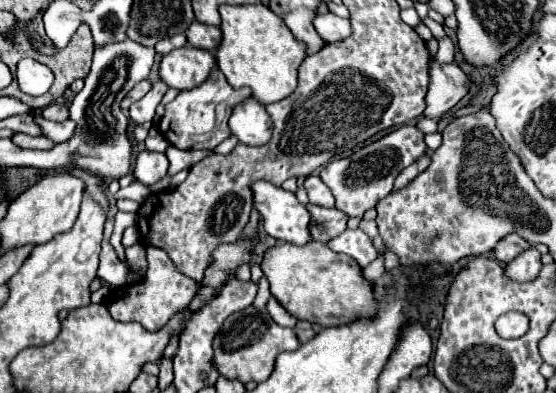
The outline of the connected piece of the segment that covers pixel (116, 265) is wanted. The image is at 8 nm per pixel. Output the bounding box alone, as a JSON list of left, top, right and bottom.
[98,219,128,286]

